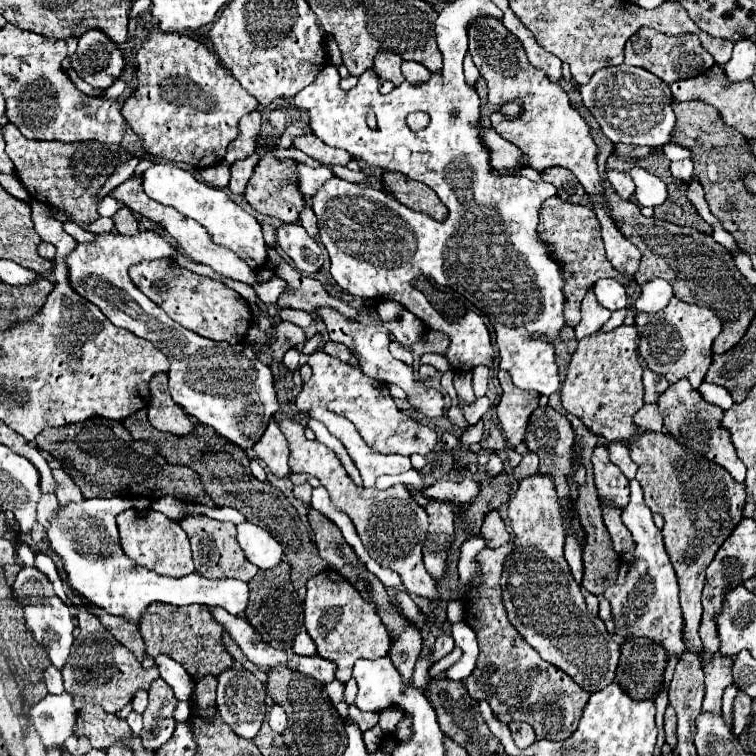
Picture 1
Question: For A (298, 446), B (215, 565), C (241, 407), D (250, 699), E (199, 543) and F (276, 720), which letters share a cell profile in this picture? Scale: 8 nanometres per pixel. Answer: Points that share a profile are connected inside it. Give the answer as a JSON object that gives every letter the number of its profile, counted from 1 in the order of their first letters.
{"A":1,"B":2,"C":3,"D":4,"E":2,"F":5}

